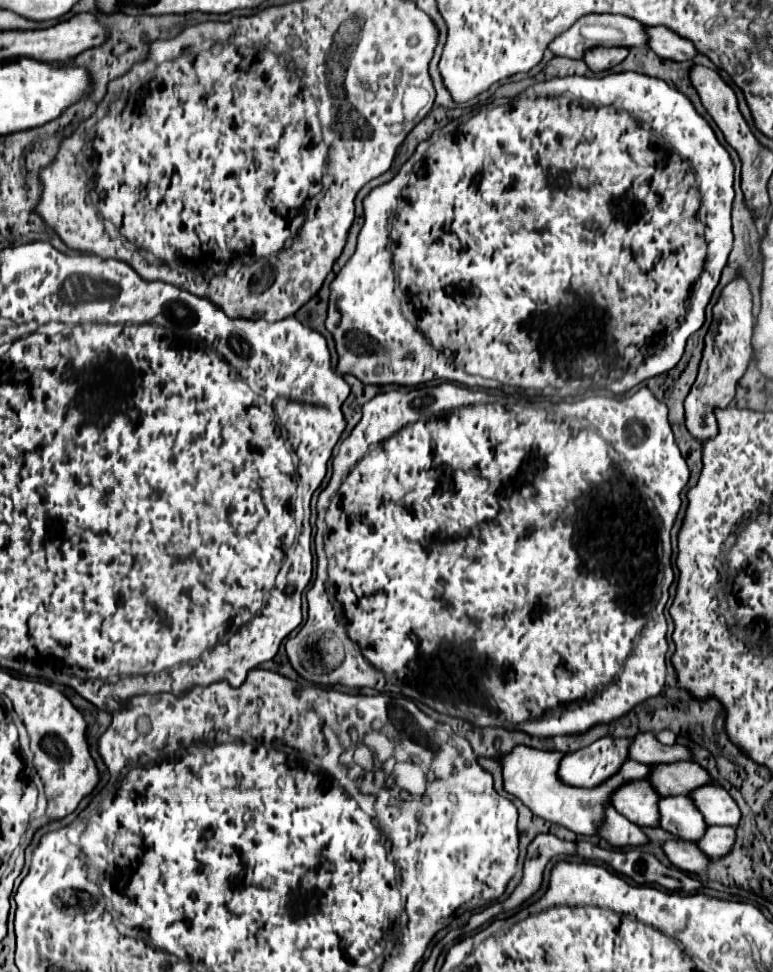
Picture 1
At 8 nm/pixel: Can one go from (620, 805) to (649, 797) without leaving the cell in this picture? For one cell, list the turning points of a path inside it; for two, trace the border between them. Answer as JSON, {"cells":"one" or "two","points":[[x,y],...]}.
{"cells":"one","points":[[637,808]]}

